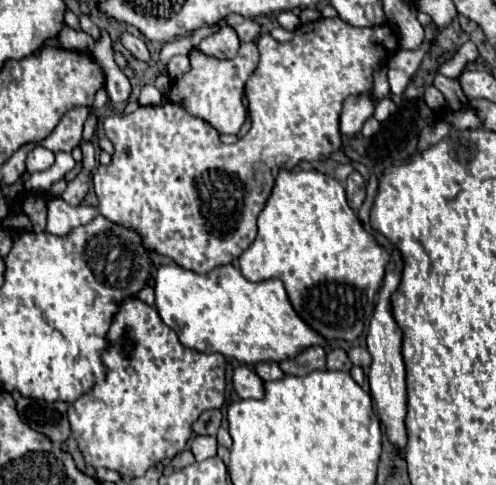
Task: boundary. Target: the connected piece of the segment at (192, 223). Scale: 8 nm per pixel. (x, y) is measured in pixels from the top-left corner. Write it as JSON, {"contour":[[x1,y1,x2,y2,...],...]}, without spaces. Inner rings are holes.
{"contour":[[340,17,334,19,318,19,314,23,306,23,300,25,294,31,294,39,288,43,276,43,272,39,272,35,262,35,258,39,258,49,260,49,260,63,254,69,254,73,250,75,250,79,246,81,246,93,248,93,248,101,250,101,250,115,252,115,252,127,250,131,240,137,240,141,236,141,234,145,224,145,220,140,219,133,206,121,196,119,192,115,188,115,182,107,176,107,174,103,164,103,164,105,148,105,148,107,138,107,134,113,128,115,112,115,104,119,104,133,106,137,112,141,114,145,114,153,112,153,112,163,110,165,100,165,94,173,94,187,96,187,96,195,98,195,98,207,60,207,60,199,54,199,48,203,48,227,46,231,52,235,66,235,70,229,76,229,78,225,88,225,92,219,96,219,98,215,106,217,112,223,118,223,134,233,138,233,142,237,142,243,148,251,160,253,170,257,176,265,184,267,184,269,192,269,196,273,208,273,214,267,226,265,232,259,236,259,254,239,256,239,256,219,258,213,262,211,262,207,266,205,266,199,272,191,274,179,278,175,280,169,294,169,300,161,320,161,330,157,334,151,338,151,342,147,342,135,340,135,340,111,342,111,342,101,350,95,356,93,370,93,372,89,372,69,376,65,386,63,388,59,392,59,392,55,396,53,396,31,390,25,380,25,380,27,352,27,348,23,344,23]]}

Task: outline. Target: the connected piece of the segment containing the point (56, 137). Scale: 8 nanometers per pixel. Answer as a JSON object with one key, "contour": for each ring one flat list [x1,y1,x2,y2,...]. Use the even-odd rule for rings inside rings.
{"contour":[[76,107,76,109,68,111,68,115,64,115,60,119,60,123,56,125,56,131,52,131,52,135,48,139,44,139,42,145,54,153,58,153,58,151,70,153,82,141,82,125,84,125,88,113,90,113,90,107]]}

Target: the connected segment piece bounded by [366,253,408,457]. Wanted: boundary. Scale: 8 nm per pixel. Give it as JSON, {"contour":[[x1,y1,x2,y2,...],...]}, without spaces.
{"contour":[[394,253,394,259,398,261,396,271,386,273,386,277,384,277,380,301,378,301,376,311,372,315,368,337,366,337,368,351,372,355,368,381,370,381,372,399,378,407,378,419,384,425,386,439,392,443,398,457,404,457,404,445,408,441,408,431,406,431,406,423,404,423,404,419,406,419,406,371,404,371,404,361,402,361,402,353,400,353,402,331,396,325,396,321,392,319,392,311,390,311,390,295,396,291,396,283,400,283,400,255]]}

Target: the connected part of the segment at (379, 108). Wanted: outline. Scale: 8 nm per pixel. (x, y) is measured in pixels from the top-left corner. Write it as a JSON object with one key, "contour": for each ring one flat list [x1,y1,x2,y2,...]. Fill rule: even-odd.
{"contour":[[384,97,384,99,380,99,378,101,378,105,376,105,376,111,374,111,374,117,382,123,382,121,386,121,388,119,388,115,392,115,392,111,396,109,396,105,392,103,392,99,390,97]]}

